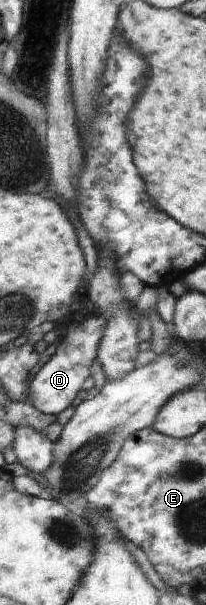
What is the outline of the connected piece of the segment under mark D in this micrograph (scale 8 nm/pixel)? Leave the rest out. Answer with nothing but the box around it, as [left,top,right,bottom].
[25,313,106,415]

